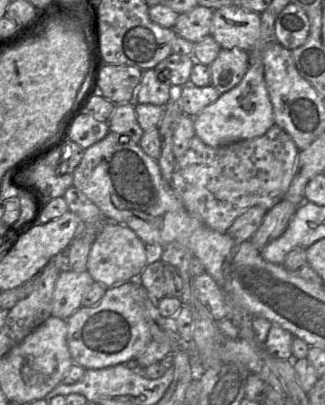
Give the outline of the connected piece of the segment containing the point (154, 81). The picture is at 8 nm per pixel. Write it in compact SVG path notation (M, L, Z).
M155 69L144 70L134 96L134 105L141 103L164 107L176 92L169 79L169 71L162 71L158 75Z

